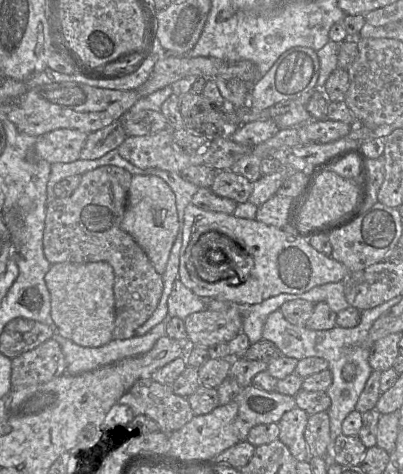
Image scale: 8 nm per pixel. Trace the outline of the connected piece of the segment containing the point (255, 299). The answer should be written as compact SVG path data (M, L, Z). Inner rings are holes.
M189 203L184 211L184 226L183 226L183 241L182 241L182 246L180 249L180 263L179 263L179 270L178 270L178 279L188 288L190 289L195 295L197 295L198 297L202 298L202 299L206 299L206 300L220 300L220 301L231 301L231 302L236 302L239 305L252 305L252 304L258 304L261 303L262 301L276 296L278 294L281 293L291 293L291 294L297 294L297 293L303 293L306 291L309 291L310 289L319 286L319 285L323 285L326 283L333 283L333 282L344 282L345 279L349 276L350 271L349 269L342 264L341 262L335 260L334 258L332 258L331 256L325 255L319 251L317 251L315 248L313 248L310 244L309 244L309 240L304 240L302 238L299 238L293 234L291 234L286 227L285 228L278 228L275 226L271 226L271 225L267 225L265 223L262 223L256 219L244 219L244 218L238 218L236 216L234 216L234 214L227 214L227 213L222 213L222 212L215 212L215 211L207 211L207 210L203 210L197 206L195 206L193 203ZM209 231L216 231L219 232L221 234L226 235L227 237L229 237L234 244L237 246L237 250L233 249L229 246L229 249L227 247L225 247L225 250L229 253L232 261L233 261L233 268L235 270L235 277L239 279L239 284L238 285L230 285L230 281L232 279L234 279L233 276L231 276L228 279L222 280L220 282L224 282L227 286L223 286L222 289L218 289L218 290L203 290L201 289L198 284L200 284L200 277L198 276L198 269L197 269L197 264L195 262L195 254L196 254L196 246L197 243L199 241L199 238L202 234L209 232Z

